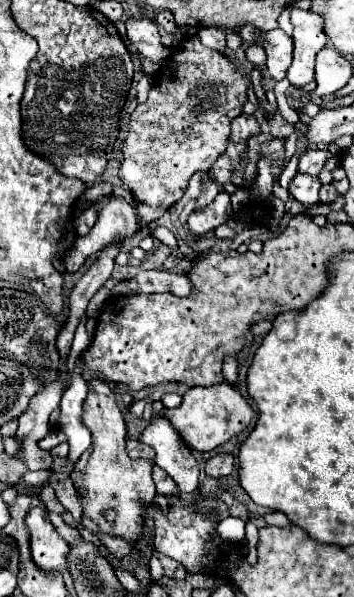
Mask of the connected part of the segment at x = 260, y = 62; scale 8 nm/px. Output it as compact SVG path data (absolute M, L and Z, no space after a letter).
M249 46L247 52L245 52L247 60L253 64L253 66L259 66L259 68L265 68L265 52L263 48L259 46Z

